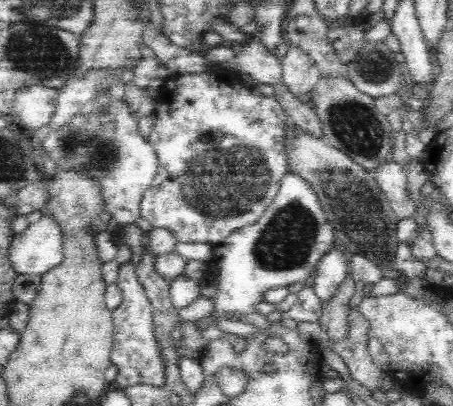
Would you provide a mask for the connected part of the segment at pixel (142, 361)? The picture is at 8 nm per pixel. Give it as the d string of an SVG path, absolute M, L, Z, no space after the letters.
M132 261L124 263L119 269L115 285L123 293L122 304L112 311L113 342L111 345L111 362L117 367L114 383L120 390L134 386L152 386L165 388L166 366L161 343L154 335L154 315L147 299L144 287L136 274Z

